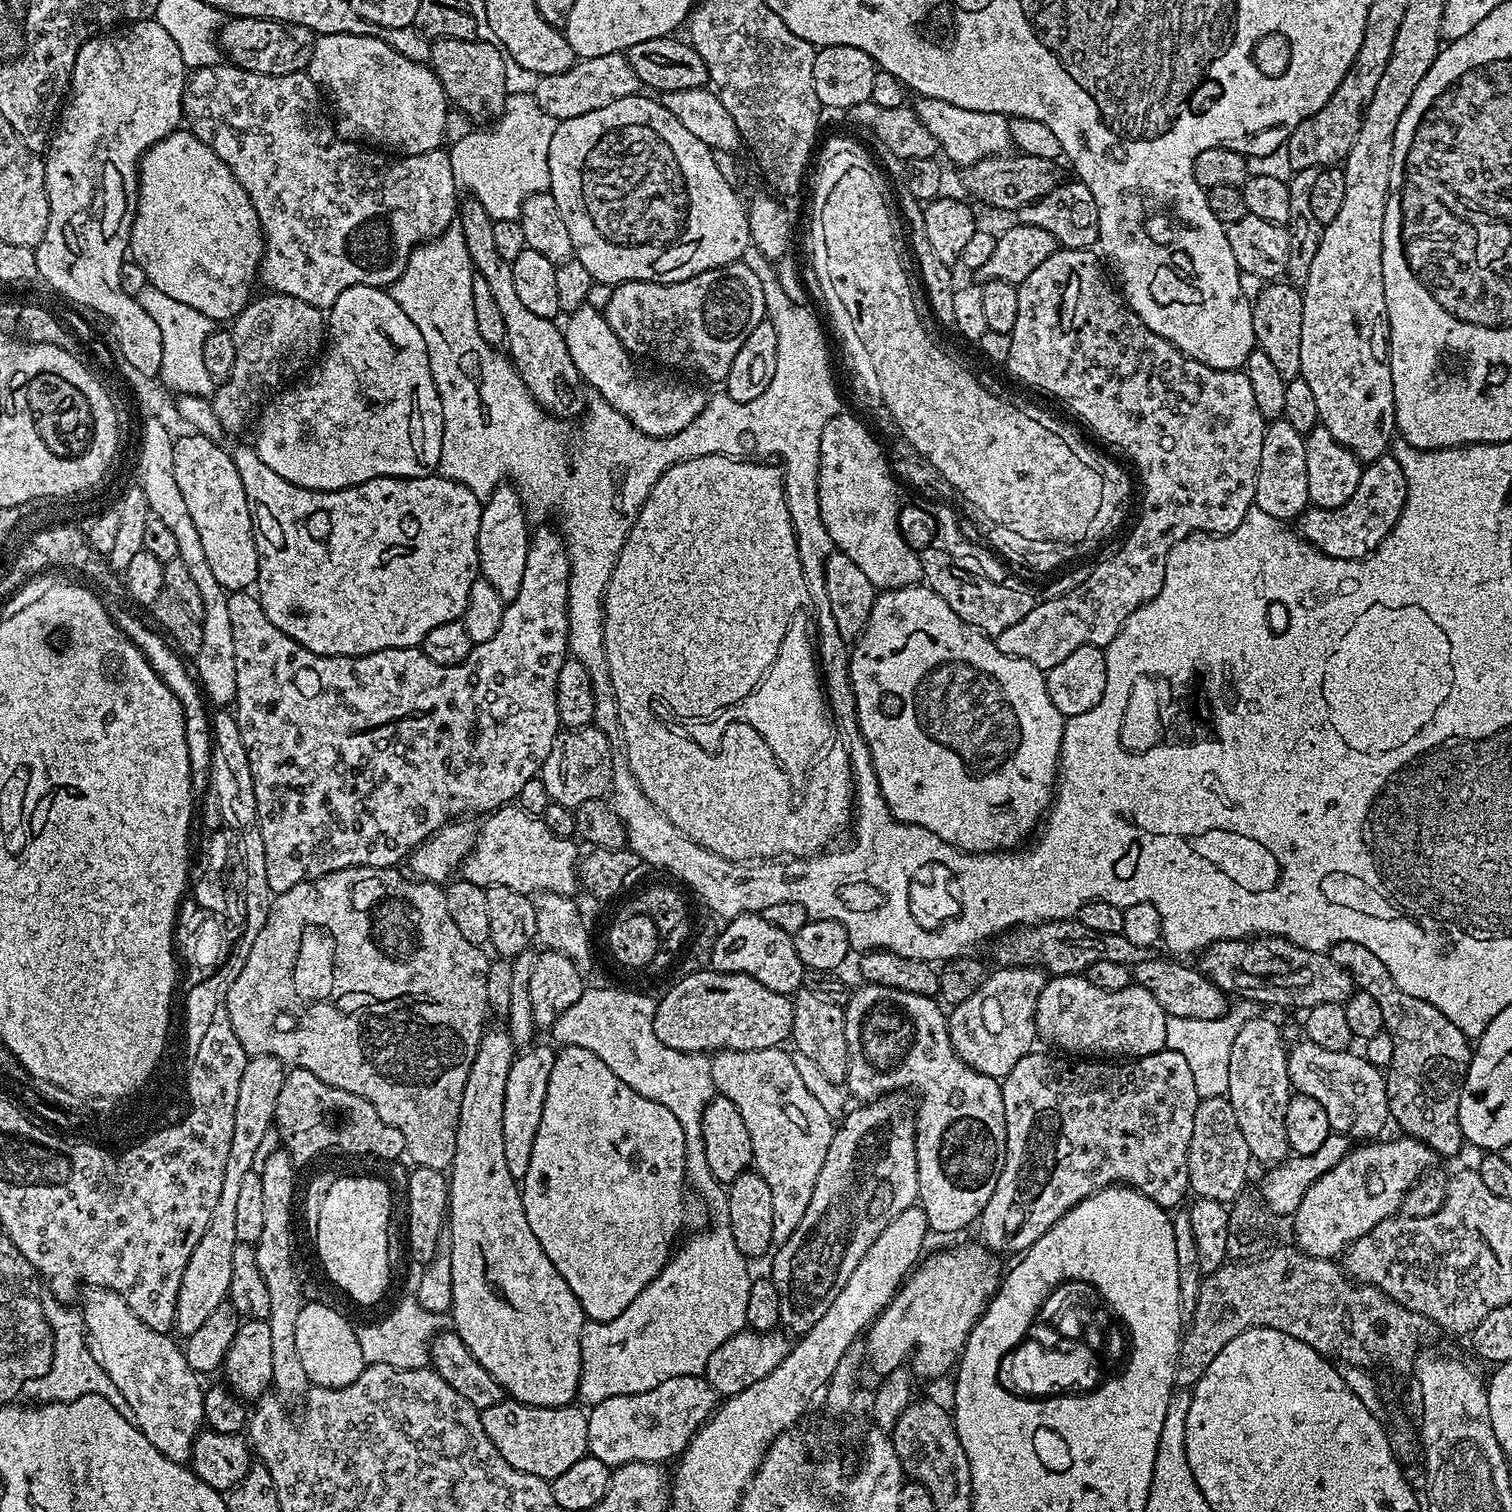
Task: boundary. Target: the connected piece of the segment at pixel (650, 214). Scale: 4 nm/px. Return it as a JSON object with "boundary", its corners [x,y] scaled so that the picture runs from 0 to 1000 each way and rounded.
{"boundary":[[[416,65],[403,67],[398,73],[390,73],[389,77],[377,78],[368,81],[366,91],[364,91],[364,104],[362,105],[362,124],[369,134],[369,142],[372,142],[372,147],[374,147],[374,152],[377,152],[377,160],[380,171],[390,179],[392,186],[397,188],[413,188],[417,185],[429,185],[436,188],[451,187],[454,184],[459,184],[470,177],[477,177],[478,175],[485,175],[490,171],[491,167],[496,160],[495,155],[495,139],[491,136],[485,125],[479,122],[478,112],[474,112],[474,101],[467,97],[467,94],[462,94],[452,84],[447,81],[447,79],[442,75],[436,65],[423,66]]]}

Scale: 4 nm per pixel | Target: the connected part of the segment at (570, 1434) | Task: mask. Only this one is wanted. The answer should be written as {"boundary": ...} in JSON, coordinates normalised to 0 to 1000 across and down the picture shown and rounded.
{"boundary":[[[334,925],[327,930],[317,932],[317,935],[321,951],[327,954],[327,959],[329,959],[340,972],[364,980],[369,975],[377,972],[380,967],[390,962],[389,938],[386,931],[381,931],[356,931]]]}

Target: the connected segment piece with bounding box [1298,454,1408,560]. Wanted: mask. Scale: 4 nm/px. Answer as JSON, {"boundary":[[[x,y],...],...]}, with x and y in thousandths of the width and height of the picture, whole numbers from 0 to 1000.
{"boundary":[[[916,300],[907,305],[900,312],[898,324],[896,324],[896,327],[893,329],[893,332],[890,332],[884,336],[869,336],[867,335],[863,336],[858,342],[858,351],[865,359],[868,360],[872,365],[877,366],[880,369],[901,370],[902,368],[909,365],[910,362],[919,354],[921,349],[923,348],[927,340],[931,329],[931,319],[927,313],[927,308],[923,305],[923,302]]]}

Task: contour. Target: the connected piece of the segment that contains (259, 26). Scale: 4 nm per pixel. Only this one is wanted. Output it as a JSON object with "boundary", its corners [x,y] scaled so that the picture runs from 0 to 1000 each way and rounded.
{"boundary":[[[157,11],[151,13],[146,18],[144,22],[144,28],[146,35],[155,44],[171,49],[186,50],[200,48],[203,46],[209,30],[209,24],[207,21],[202,20],[202,17]]]}

